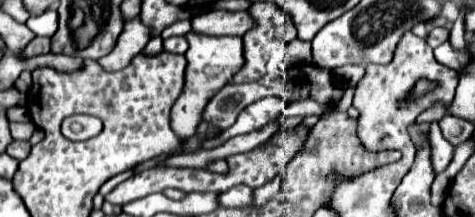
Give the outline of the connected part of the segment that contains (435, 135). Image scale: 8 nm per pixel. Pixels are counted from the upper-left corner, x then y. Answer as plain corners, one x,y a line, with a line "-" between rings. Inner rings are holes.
438,122
430,124
430,146
432,146
432,160
434,160
434,172
442,172
448,168
454,156
454,146
442,136

